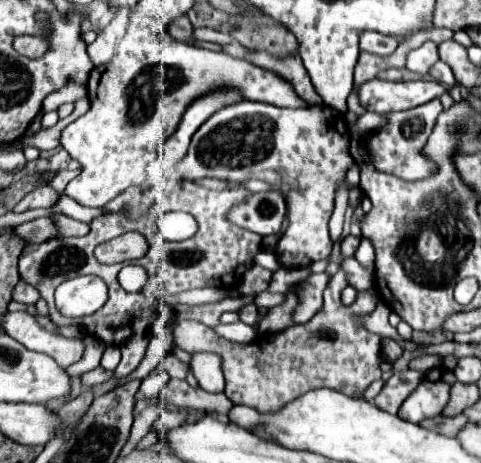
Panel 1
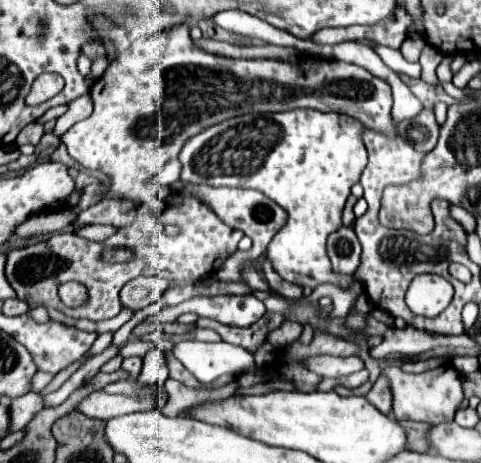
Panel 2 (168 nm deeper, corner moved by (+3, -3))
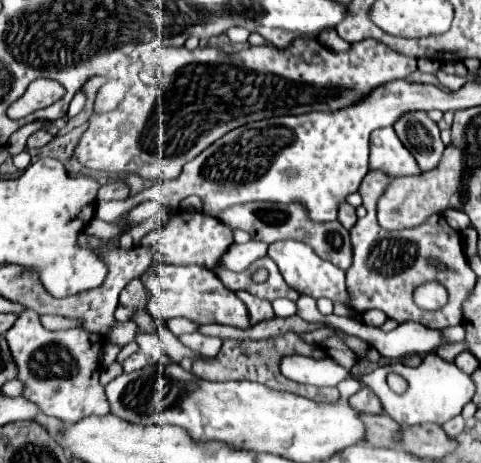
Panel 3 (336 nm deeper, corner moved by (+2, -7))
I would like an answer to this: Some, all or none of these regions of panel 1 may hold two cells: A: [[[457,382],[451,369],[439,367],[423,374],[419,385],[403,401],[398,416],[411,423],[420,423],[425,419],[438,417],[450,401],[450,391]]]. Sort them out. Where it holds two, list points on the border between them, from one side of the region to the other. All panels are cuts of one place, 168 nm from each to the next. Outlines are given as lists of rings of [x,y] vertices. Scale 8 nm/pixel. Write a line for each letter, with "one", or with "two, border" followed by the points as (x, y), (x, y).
A: one

